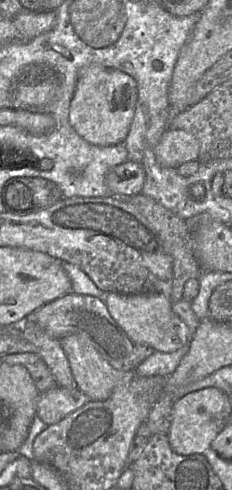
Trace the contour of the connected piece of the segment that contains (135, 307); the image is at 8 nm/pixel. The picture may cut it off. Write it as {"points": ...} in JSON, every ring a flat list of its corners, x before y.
{"points":[[62,262,62,265,71,280,74,293,100,299,106,304,112,318,135,345,146,345,155,350,136,368,136,376,131,379,168,377,176,370,183,357,189,352,192,339,201,323,201,319,192,310,192,302,181,299,171,304,169,299,160,293,135,295,107,293,100,290,78,266,68,262]]}

